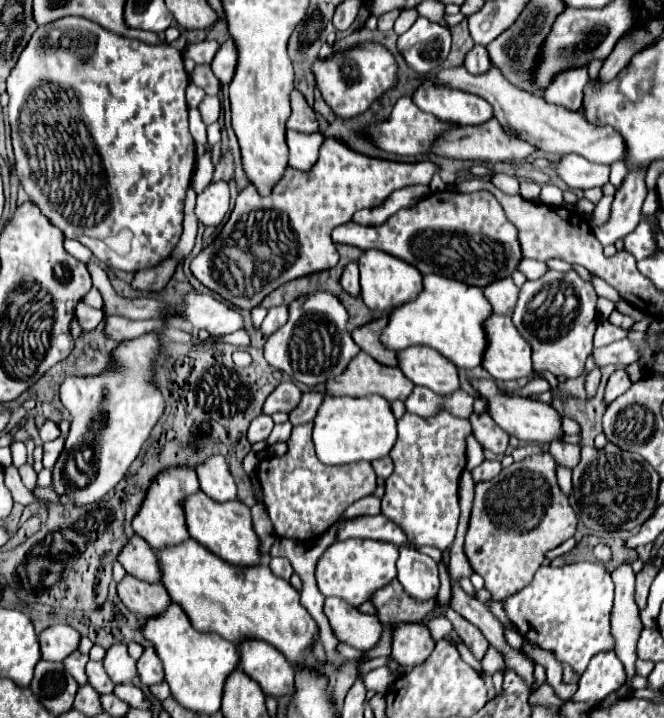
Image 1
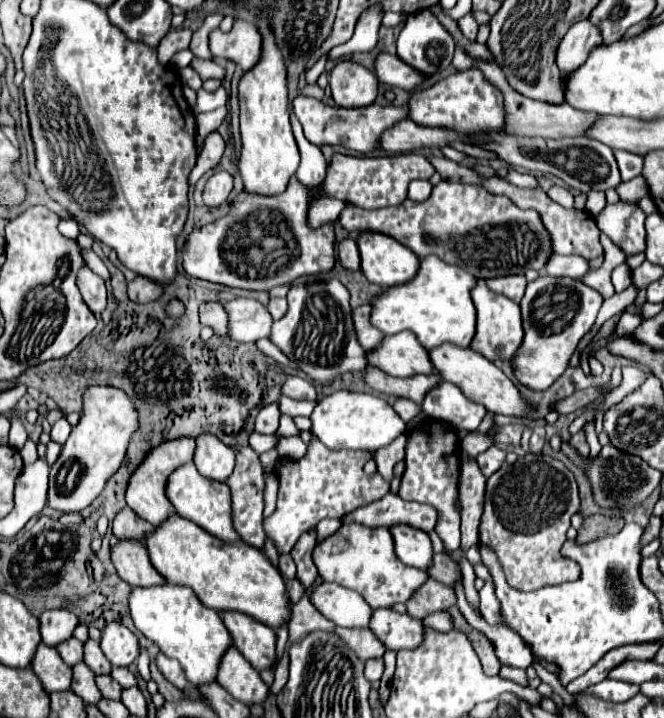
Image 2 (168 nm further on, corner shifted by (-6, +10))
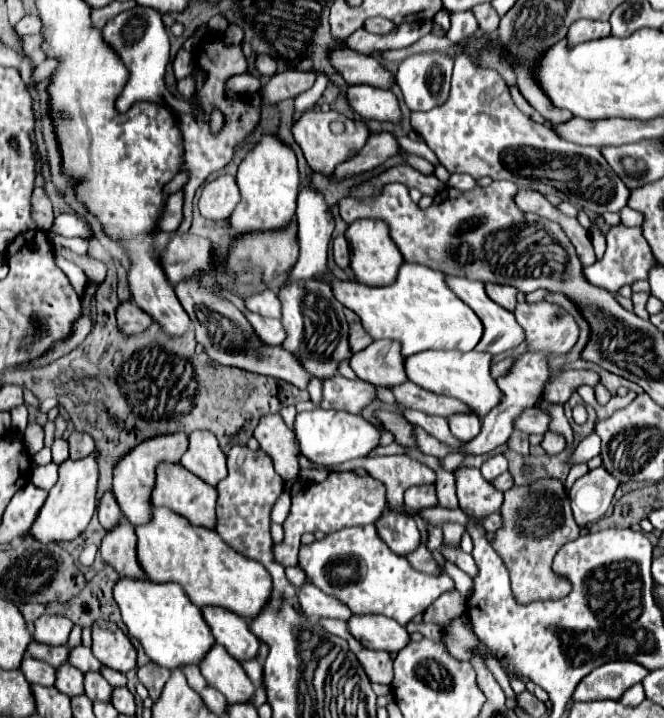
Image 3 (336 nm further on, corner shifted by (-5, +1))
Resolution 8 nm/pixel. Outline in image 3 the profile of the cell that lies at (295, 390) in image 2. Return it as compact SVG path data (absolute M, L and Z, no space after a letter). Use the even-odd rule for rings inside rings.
M333 376L323 380L323 398L321 408L349 410L359 414L363 406L375 400L375 388L363 380L347 380L343 376Z

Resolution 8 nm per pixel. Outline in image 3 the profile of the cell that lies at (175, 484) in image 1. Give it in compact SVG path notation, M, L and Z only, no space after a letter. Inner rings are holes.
M163 434L159 438L149 438L149 442L143 442L141 446L135 446L131 454L117 464L117 470L113 474L113 494L127 516L127 520L133 526L141 526L151 522L153 518L153 504L151 504L151 492L155 486L155 470L161 462L179 464L181 456L185 454L189 446L189 438L185 434Z

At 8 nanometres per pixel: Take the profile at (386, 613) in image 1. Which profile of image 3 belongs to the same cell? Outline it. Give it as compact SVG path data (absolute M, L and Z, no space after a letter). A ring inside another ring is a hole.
M453 588L449 592L443 592L437 602L433 602L423 612L423 622L435 622L435 624L447 624L453 618L459 618L459 614L465 612L465 600L463 596Z

